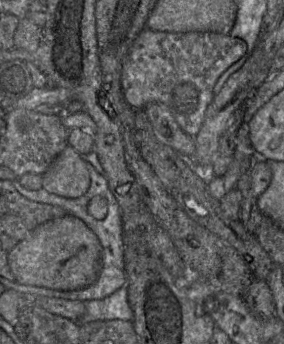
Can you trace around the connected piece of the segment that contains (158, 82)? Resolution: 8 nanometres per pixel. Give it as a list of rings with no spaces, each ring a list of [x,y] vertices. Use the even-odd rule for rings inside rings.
[[[144,28],[134,40],[122,66],[121,86],[126,103],[134,110],[145,109],[149,103],[167,106],[177,124],[188,135],[195,138],[204,122],[206,109],[214,98],[213,87],[233,63],[246,53],[246,43],[229,34],[214,32],[162,32]]]

